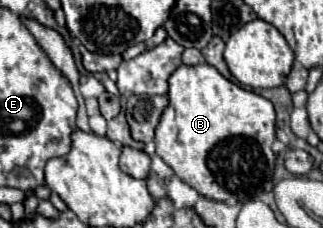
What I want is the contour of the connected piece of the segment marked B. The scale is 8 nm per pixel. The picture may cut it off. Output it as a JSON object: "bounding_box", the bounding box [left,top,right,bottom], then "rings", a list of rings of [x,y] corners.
{"bounding_box":[155,64,275,202],"rings":[[[181,64],[169,76],[167,96],[169,104],[155,128],[155,154],[185,184],[209,200],[221,202],[231,202],[231,198],[243,200],[245,196],[253,196],[269,186],[275,168],[275,154],[271,150],[271,144],[275,142],[275,108],[267,98],[227,80],[211,64]]]}

